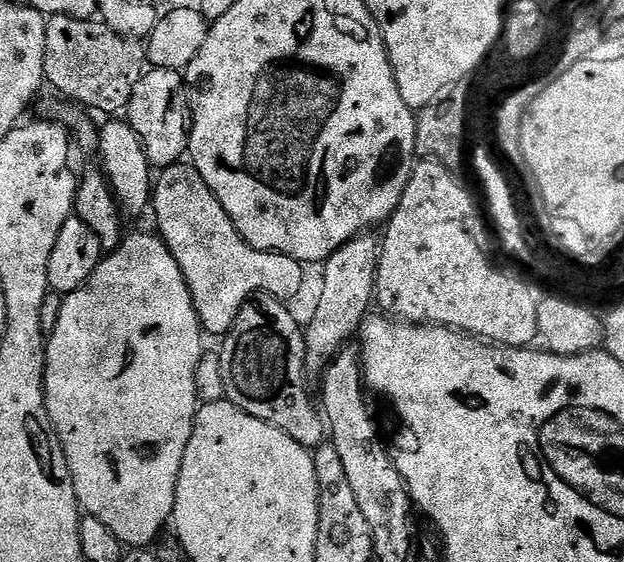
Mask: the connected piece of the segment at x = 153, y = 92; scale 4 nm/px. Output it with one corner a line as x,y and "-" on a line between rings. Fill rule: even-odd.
150,68
135,85
131,101
125,110
125,121
139,134
147,153
149,164
155,169
164,169
180,162
188,152
188,128
191,108
182,72

